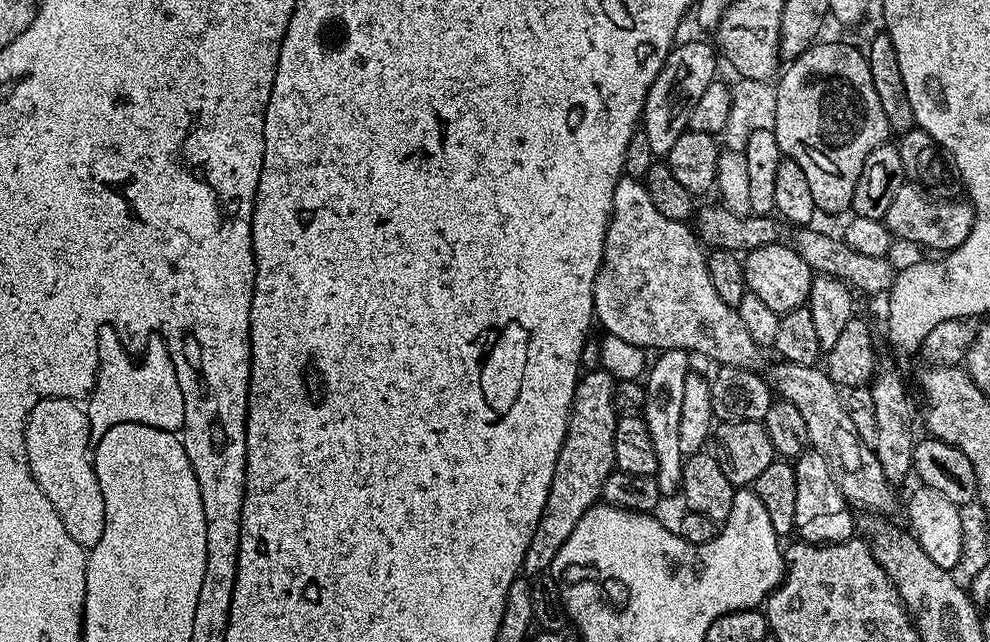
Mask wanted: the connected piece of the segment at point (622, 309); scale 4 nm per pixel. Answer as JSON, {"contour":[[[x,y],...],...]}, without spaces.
{"contour":[[[621,178],[614,186],[612,216],[608,219],[604,260],[594,282],[594,316],[607,335],[634,342],[645,350],[682,348],[689,354],[697,352],[708,360],[717,360],[720,366],[759,369],[760,345],[750,338],[750,333],[735,308],[726,306],[714,290],[708,273],[705,249],[695,231],[685,221],[665,218],[650,202],[650,194],[643,183],[631,178]]]}

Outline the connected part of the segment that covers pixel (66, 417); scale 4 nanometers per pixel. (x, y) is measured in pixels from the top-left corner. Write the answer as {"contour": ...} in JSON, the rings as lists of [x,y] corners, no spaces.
{"contour":[[[56,400],[56,404],[40,404],[27,427],[27,440],[35,475],[40,484],[48,488],[48,492],[38,488],[36,493],[44,496],[44,500],[48,500],[48,508],[56,512],[56,520],[60,520],[60,528],[64,528],[64,536],[74,538],[72,532],[68,532],[68,524],[64,524],[64,516],[72,516],[72,520],[76,520],[76,508],[72,508],[76,488],[92,480],[88,460],[84,460],[84,416],[80,416],[72,404],[64,404],[64,400]]]}

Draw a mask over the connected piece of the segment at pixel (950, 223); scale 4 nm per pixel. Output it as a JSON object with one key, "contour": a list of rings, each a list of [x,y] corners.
{"contour":[[[905,182],[898,190],[894,202],[890,202],[890,210],[886,210],[883,222],[897,241],[905,240],[908,244],[921,244],[924,248],[933,248],[933,253],[952,252],[966,238],[970,238],[970,230],[974,226],[974,210],[967,199],[935,200],[927,196],[923,187]]]}

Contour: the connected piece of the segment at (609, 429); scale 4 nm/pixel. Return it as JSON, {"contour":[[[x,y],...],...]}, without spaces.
{"contour":[[[585,371],[574,390],[568,433],[554,466],[550,494],[546,498],[542,518],[534,530],[534,538],[530,538],[530,546],[526,546],[522,572],[528,578],[539,577],[539,572],[547,573],[551,569],[558,550],[562,550],[562,542],[570,538],[574,526],[578,526],[578,518],[582,518],[582,514],[586,514],[586,510],[601,499],[606,478],[616,468],[614,426],[618,411],[612,400],[614,381],[610,373],[595,371]]]}

